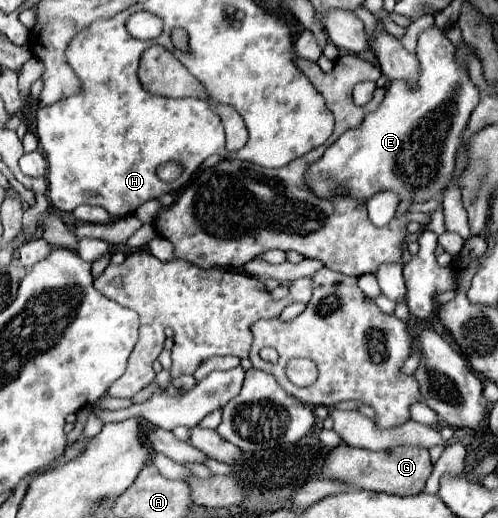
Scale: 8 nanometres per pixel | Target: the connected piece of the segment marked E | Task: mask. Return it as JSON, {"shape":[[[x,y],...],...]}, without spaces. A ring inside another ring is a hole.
{"shape":[[[429,29],[419,35],[419,77],[415,85],[407,81],[391,81],[387,87],[387,95],[377,111],[369,113],[365,121],[345,131],[331,147],[327,147],[325,155],[315,161],[307,173],[309,185],[317,195],[327,195],[329,191],[345,191],[353,193],[357,199],[367,201],[371,195],[379,191],[395,191],[399,199],[409,199],[413,203],[429,201],[445,189],[445,181],[451,181],[455,169],[455,153],[457,145],[461,145],[461,129],[465,129],[465,121],[469,121],[469,113],[475,109],[479,101],[479,89],[471,81],[469,71],[461,69],[455,61],[455,45],[445,37],[443,29]]]}

